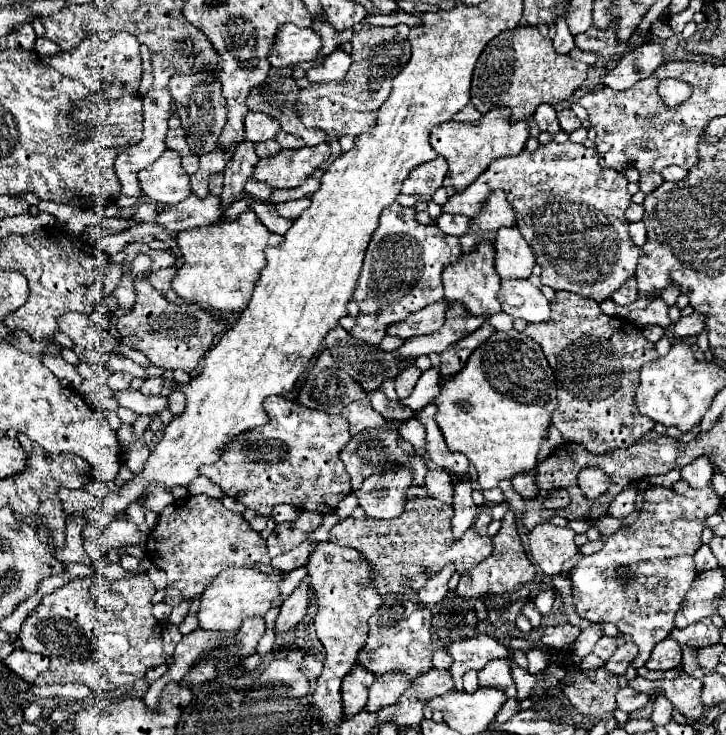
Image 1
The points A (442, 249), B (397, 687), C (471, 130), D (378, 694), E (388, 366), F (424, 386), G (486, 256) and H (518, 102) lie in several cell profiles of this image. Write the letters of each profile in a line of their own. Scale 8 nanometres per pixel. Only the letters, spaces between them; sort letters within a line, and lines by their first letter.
A
B D
C
E
F
G
H

